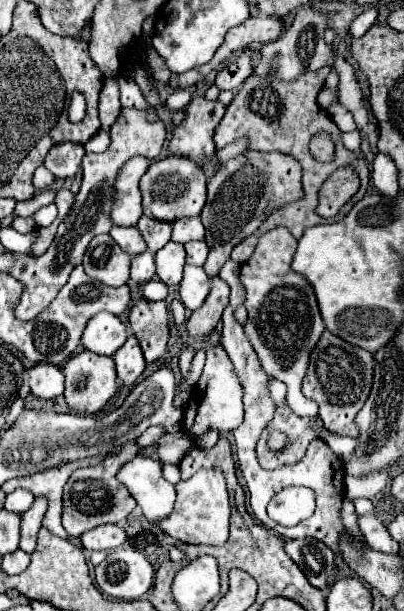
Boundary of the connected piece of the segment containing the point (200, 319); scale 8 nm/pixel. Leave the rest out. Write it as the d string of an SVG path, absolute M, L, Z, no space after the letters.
M213 277L213 287L205 303L193 311L193 315L187 321L187 331L193 337L205 337L209 335L217 321L221 319L223 309L229 303L229 285L221 277Z

